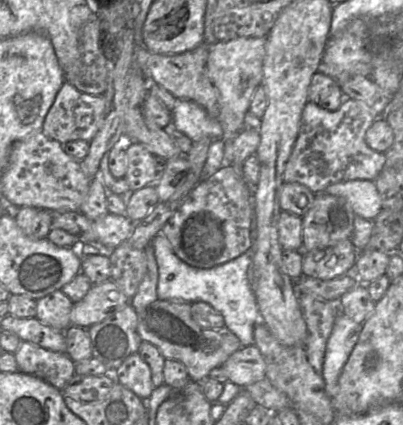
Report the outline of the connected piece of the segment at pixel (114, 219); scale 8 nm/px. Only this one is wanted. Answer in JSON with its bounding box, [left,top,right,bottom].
[92,214,135,249]

